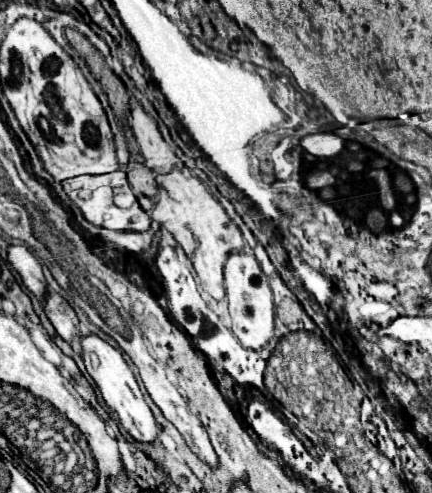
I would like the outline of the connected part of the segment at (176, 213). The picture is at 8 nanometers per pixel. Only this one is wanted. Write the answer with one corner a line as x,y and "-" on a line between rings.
174,169
170,171
170,175
156,175
156,183
158,183
158,201
154,205
152,219
164,225
182,245
186,257
192,261
200,277
202,287
214,299
222,299
224,297
222,267
230,253
242,251
244,247
242,233
226,215
218,199
214,199
212,193
206,189
206,185
200,179
192,177
188,169

